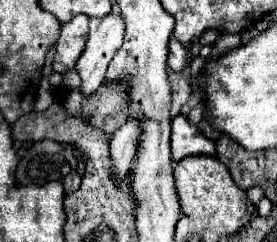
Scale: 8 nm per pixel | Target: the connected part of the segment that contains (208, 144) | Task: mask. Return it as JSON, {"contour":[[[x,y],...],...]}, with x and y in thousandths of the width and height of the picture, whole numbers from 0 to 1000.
{"contour":[[[643,471],[621,496],[621,653],[650,669],[671,645],[700,636],[780,640],[780,595],[729,562],[729,545],[679,504],[671,479]]]}

